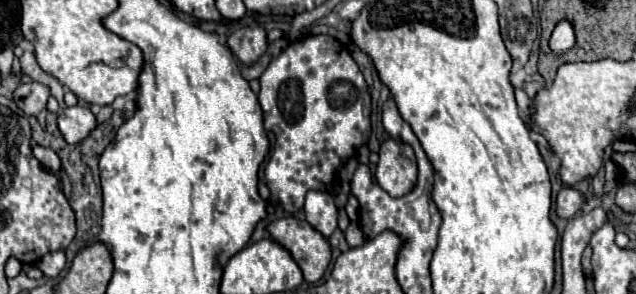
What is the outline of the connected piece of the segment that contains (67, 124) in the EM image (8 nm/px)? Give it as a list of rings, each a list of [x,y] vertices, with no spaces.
[[[81,106],[65,108],[57,116],[57,126],[59,126],[67,144],[81,142],[95,128],[95,124],[97,122],[95,122],[93,112],[89,108],[81,108]]]

